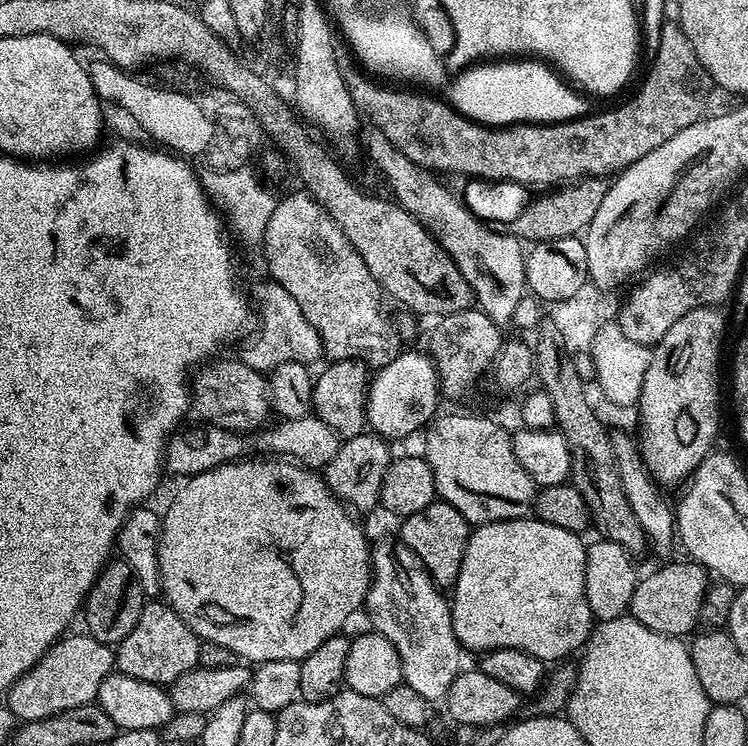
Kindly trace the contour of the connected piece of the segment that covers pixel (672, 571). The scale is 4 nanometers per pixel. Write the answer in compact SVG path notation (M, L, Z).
M685 561L668 564L646 578L641 577L636 583L629 604L629 615L655 633L682 638L700 624L700 611L708 592L710 576L699 564Z

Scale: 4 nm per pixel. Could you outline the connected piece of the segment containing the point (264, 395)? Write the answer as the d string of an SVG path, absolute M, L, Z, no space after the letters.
M239 358L220 359L205 363L191 377L190 400L195 411L196 408L200 411L200 416L204 419L201 421L229 428L232 432L248 434L251 428L259 429L265 423L263 420L270 415L269 381L265 373L246 366Z

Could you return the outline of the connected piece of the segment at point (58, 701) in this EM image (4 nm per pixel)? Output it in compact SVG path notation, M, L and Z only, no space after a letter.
M89 634L72 635L57 640L30 671L19 676L8 687L6 703L17 721L50 718L54 714L62 714L95 701L98 686L102 686L104 679L114 671L113 649Z

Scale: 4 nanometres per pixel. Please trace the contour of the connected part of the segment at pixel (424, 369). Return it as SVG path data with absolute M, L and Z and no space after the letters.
M401 351L400 355L391 360L389 364L383 365L380 372L371 377L368 385L368 423L367 427L377 436L383 436L389 442L400 440L411 432L416 432L420 427L423 429L437 415L436 396L441 395L440 381L436 379L436 365L432 357L420 352Z

